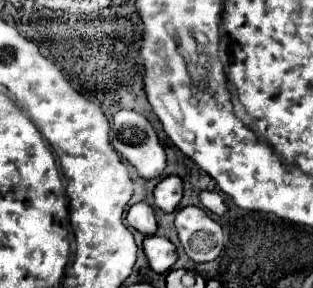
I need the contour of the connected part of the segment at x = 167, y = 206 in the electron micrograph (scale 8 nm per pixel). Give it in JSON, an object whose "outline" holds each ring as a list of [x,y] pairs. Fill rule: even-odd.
{"outline":[[[166,176],[154,188],[154,202],[162,212],[174,212],[182,200],[182,178]]]}

